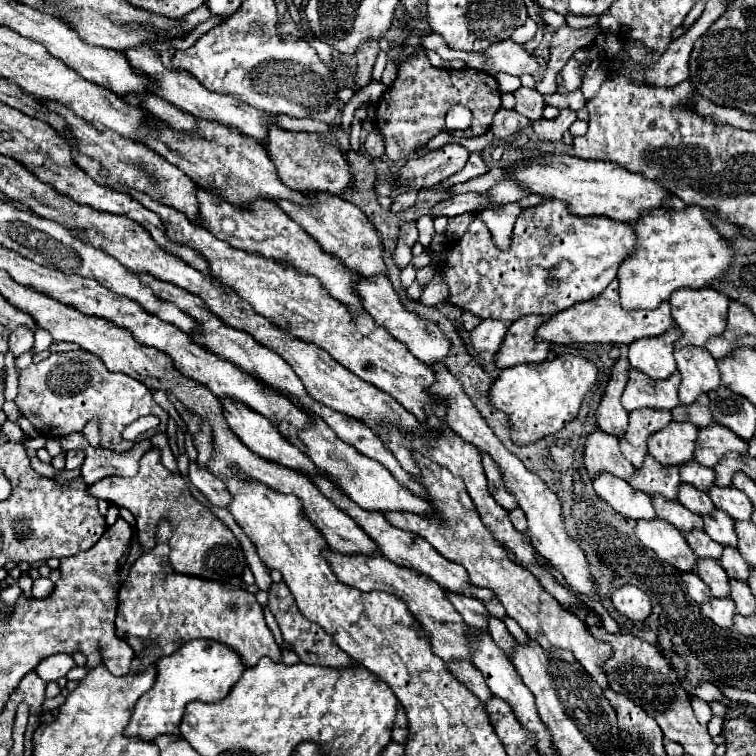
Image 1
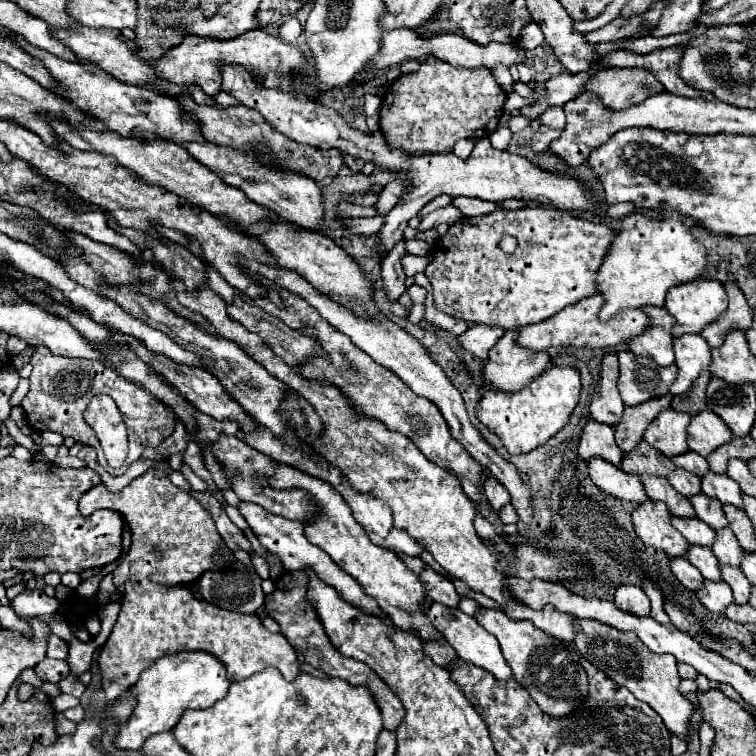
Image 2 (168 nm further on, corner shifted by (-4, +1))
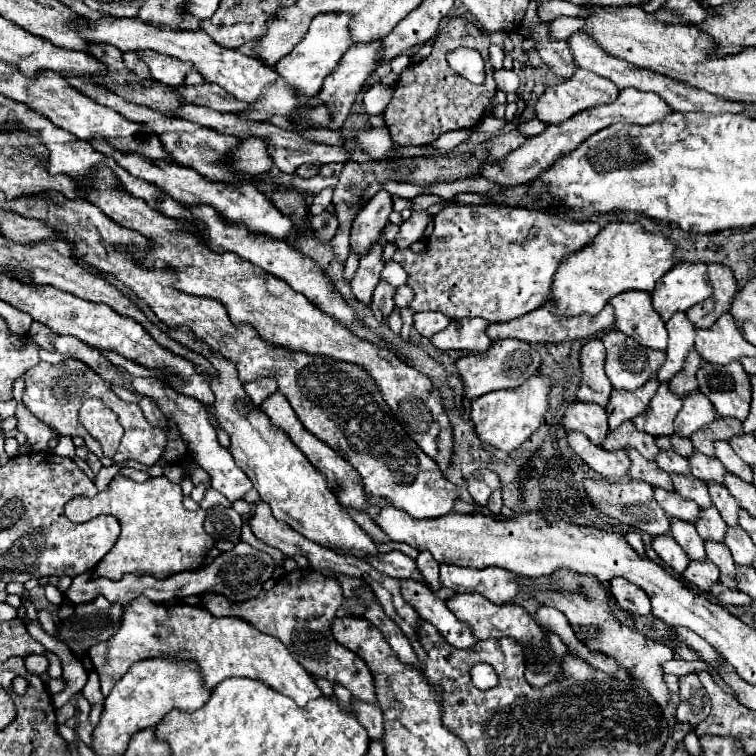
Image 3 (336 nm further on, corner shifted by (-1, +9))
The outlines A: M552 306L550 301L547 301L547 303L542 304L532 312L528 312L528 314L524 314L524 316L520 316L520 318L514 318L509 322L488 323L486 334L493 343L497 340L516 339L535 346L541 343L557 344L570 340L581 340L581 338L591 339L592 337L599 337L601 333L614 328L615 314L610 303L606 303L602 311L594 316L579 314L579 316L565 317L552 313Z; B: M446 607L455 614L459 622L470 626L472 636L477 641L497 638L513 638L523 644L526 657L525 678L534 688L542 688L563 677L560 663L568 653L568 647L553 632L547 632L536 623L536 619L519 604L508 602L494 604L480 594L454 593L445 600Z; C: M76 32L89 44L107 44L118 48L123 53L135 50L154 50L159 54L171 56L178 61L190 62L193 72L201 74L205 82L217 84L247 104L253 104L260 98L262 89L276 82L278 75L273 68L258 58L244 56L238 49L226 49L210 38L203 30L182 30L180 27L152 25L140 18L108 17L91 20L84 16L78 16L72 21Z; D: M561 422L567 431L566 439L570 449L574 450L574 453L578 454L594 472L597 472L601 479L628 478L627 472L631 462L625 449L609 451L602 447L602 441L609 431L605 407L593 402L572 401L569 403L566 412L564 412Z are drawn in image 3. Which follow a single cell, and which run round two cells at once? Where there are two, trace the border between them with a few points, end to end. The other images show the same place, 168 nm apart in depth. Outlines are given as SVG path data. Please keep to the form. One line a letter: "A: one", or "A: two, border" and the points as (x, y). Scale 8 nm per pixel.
A: one
B: one
C: one
D: two, border (566, 430), (580, 431), (593, 443), (601, 445)

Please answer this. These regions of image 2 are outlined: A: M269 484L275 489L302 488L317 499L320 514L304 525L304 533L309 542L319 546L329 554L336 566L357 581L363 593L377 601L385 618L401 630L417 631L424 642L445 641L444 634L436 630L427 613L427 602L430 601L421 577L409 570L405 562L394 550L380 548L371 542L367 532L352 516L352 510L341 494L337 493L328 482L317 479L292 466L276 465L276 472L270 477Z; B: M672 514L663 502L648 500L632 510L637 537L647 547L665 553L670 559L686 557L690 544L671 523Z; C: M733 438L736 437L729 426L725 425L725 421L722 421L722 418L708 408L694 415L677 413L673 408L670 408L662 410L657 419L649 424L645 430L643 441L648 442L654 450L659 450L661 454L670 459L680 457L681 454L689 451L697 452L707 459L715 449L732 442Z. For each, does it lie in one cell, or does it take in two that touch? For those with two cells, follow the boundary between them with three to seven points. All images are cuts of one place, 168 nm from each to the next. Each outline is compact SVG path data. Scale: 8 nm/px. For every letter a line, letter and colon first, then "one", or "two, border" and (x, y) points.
A: one
B: one
C: two, border (692, 415), (687, 426), (686, 438), (690, 450)

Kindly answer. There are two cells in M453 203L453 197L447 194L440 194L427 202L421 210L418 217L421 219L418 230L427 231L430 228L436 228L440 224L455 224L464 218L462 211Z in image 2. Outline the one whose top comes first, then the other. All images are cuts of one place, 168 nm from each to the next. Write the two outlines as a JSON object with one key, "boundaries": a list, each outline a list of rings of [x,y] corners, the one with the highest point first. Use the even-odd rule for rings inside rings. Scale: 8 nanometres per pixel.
{"boundaries":[[[[440,194],[439,196],[435,196],[435,198],[432,198],[430,202],[427,202],[427,204],[425,204],[425,206],[419,210],[418,217],[423,218],[423,216],[430,214],[433,209],[445,207],[451,203],[453,203],[453,197],[447,194]]],[[[451,203],[445,207],[433,209],[430,214],[420,218],[421,223],[419,224],[418,230],[427,231],[430,228],[436,228],[440,224],[455,224],[461,221],[462,218],[464,218],[464,215],[462,215],[460,208]]]]}

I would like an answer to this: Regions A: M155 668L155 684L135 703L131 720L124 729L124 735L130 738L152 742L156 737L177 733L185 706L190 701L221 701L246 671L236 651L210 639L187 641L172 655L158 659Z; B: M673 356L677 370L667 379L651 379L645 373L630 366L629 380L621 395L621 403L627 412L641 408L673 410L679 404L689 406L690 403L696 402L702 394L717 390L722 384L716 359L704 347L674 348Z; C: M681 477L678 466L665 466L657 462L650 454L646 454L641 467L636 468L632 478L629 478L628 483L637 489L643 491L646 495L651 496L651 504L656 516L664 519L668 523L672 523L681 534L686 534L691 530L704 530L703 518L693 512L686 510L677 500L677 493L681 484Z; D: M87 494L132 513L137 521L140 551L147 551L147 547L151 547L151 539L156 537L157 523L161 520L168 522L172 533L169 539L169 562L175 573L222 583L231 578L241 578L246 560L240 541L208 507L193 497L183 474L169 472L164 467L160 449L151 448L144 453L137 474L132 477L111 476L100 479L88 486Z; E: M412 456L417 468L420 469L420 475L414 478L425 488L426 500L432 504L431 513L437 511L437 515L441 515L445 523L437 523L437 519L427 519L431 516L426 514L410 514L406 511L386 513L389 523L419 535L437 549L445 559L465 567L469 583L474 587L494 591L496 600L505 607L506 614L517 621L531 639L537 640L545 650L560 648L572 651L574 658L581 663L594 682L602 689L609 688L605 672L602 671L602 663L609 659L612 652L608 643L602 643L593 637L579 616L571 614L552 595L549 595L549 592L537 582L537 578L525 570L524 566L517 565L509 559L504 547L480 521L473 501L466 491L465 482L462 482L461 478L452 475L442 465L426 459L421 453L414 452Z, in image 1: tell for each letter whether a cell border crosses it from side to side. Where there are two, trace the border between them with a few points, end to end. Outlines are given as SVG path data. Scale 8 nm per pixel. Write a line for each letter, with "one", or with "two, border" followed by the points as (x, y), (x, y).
A: one
B: two, border (678, 369), (680, 381), (677, 388), (677, 398), (680, 403)
C: two, border (651, 496), (658, 493), (663, 497), (676, 500)
D: one
E: one

